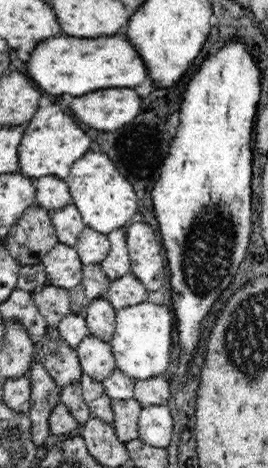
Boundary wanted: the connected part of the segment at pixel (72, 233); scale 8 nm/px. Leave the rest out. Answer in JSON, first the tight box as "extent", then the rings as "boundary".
{"extent":[49,203,86,246],"boundary":[[[71,203],[49,212],[58,241],[65,245],[76,246],[79,234],[86,228],[77,206]]]}

